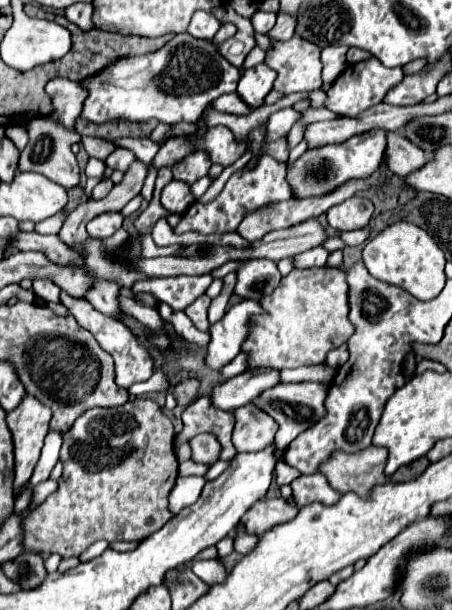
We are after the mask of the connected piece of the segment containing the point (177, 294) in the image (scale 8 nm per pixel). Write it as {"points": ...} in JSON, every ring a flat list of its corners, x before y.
{"points":[[212,275,152,277,137,281,131,287,133,293,155,293,161,303,167,303,173,311,183,311,207,291,213,281]]}

